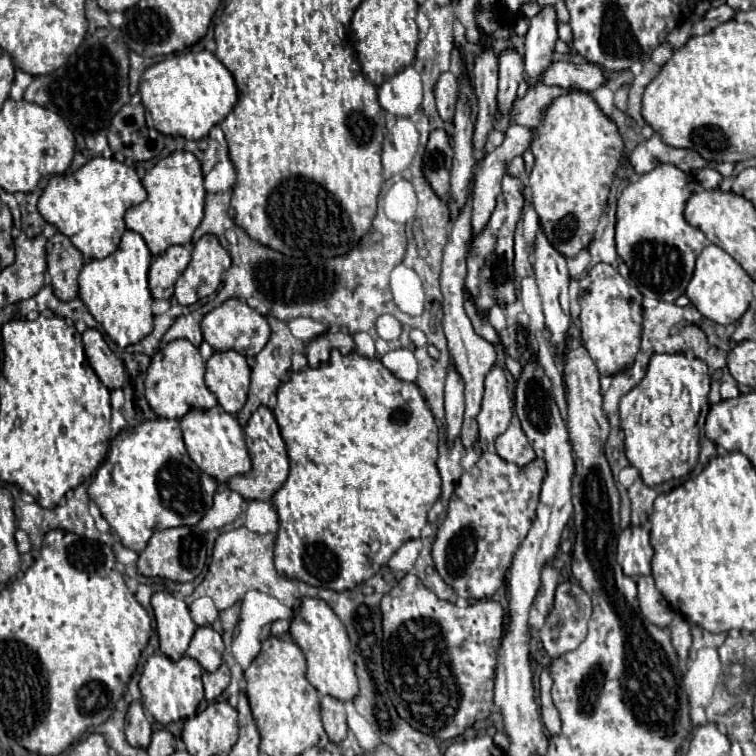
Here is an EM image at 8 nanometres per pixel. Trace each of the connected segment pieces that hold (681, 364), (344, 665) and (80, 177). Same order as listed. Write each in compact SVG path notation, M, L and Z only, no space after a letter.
M683 353L653 355L647 365L647 373L637 387L633 387L621 399L621 427L625 433L625 455L633 467L641 471L645 485L653 487L669 479L685 477L699 461L700 431L710 409L708 399L711 388L708 366L699 359L689 359Z
M301 597L301 605L293 611L289 635L291 639L301 647L301 651L307 657L307 679L309 683L321 693L321 695L333 695L339 701L349 701L357 695L357 675L355 665L349 659L351 643L345 631L345 625L339 621L339 617L329 609L329 605L323 599L313 597Z
M93 157L71 177L53 175L39 197L37 209L43 219L67 235L85 257L103 259L117 249L119 239L127 229L123 221L125 211L143 203L145 197L147 191L133 167L127 167L113 157Z

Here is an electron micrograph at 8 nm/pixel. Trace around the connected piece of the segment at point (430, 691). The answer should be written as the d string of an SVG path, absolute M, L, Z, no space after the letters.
M407 573L383 599L383 667L389 697L399 713L413 729L447 741L461 735L473 723L493 713L493 679L497 663L497 647L503 635L503 605L493 599L481 599L467 607L441 601L431 593L417 575Z

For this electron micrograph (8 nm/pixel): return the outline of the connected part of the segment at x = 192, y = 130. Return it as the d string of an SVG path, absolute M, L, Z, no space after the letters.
M189 51L189 53L177 53L161 63L151 65L141 81L139 81L139 93L143 99L143 105L146 110L146 123L149 128L157 129L165 135L173 137L185 137L185 139L201 139L209 133L209 129L217 123L221 123L231 109L237 103L237 85L229 69L211 53L211 51Z

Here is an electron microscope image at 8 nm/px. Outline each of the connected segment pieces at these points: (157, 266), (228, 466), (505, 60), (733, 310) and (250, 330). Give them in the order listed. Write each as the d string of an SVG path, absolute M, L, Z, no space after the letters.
M171 245L165 253L153 257L149 267L149 289L155 299L169 299L173 285L191 261L191 251L185 245Z
M215 405L213 409L191 409L181 419L181 431L189 457L197 463L197 467L203 473L211 475L219 483L227 483L233 475L243 475L251 469L243 429L239 421L231 413L227 413L221 405Z
M515 47L501 51L499 55L499 93L497 103L501 113L509 113L515 97L519 81L523 79L523 57Z
M707 245L697 257L697 265L695 265L695 271L687 285L685 295L691 299L691 303L699 309L703 317L719 325L729 325L729 323L735 323L747 311L753 299L751 285L753 285L753 279L727 251L723 251L717 245Z
M227 299L225 303L221 303L213 311L209 311L201 321L201 331L203 331L203 339L215 351L233 349L233 351L239 351L241 355L249 355L249 357L255 357L265 347L265 343L269 341L269 335L271 335L265 315L257 313L241 299Z

